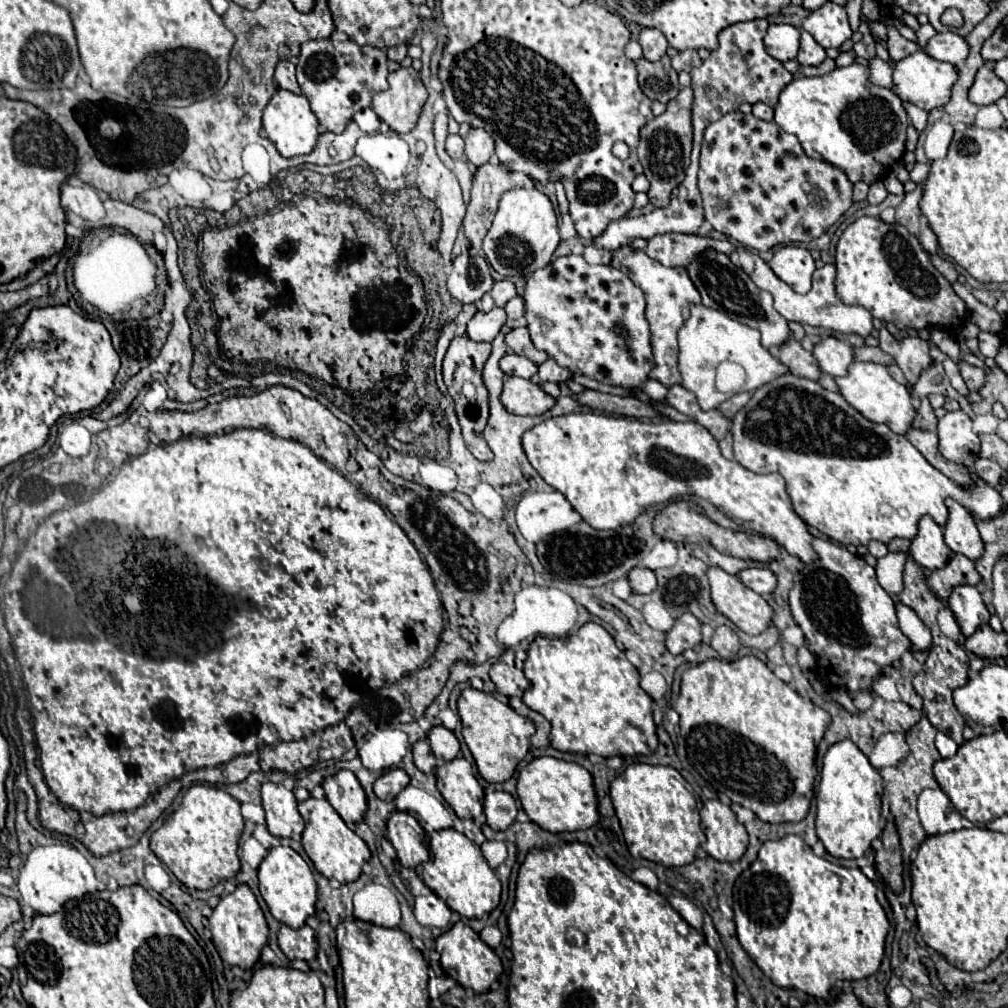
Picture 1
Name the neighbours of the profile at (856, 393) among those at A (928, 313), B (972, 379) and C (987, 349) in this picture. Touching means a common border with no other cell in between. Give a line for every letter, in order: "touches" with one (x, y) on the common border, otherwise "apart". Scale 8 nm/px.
A: apart
B: apart
C: apart

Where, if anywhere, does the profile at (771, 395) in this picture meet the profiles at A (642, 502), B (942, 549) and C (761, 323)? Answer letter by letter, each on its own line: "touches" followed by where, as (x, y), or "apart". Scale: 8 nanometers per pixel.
A: touches (784, 486)
B: touches (929, 518)
C: apart

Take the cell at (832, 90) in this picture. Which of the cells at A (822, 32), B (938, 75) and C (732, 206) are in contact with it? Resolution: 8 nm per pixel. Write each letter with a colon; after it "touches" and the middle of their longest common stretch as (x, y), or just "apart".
A: apart
B: touches (897, 95)
C: touches (808, 155)

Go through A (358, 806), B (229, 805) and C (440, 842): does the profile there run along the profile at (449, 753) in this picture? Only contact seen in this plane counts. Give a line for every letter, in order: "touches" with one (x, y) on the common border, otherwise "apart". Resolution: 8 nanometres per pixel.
A: apart
B: apart
C: apart

